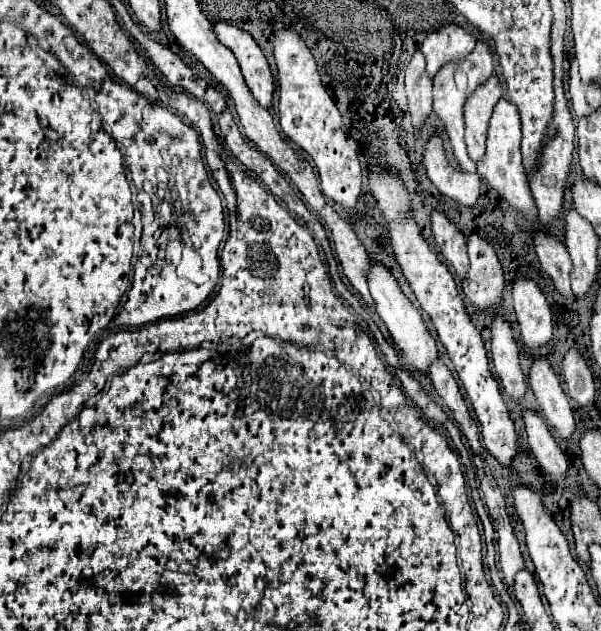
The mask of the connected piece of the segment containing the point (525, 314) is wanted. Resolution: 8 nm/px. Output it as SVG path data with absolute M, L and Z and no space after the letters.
M517 276L513 282L513 304L525 346L531 350L547 346L553 338L553 314L537 284L529 278Z

